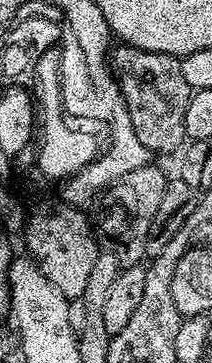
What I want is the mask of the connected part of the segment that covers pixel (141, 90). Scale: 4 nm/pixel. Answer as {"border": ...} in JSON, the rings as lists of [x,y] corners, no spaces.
{"border":[[[117,44],[111,50],[111,69],[121,89],[127,112],[131,112],[131,128],[135,128],[135,136],[139,136],[143,148],[147,148],[154,155],[169,154],[177,149],[180,151],[187,142],[183,123],[185,123],[187,104],[194,92],[183,77],[181,58],[172,54],[156,54],[134,46]]]}

